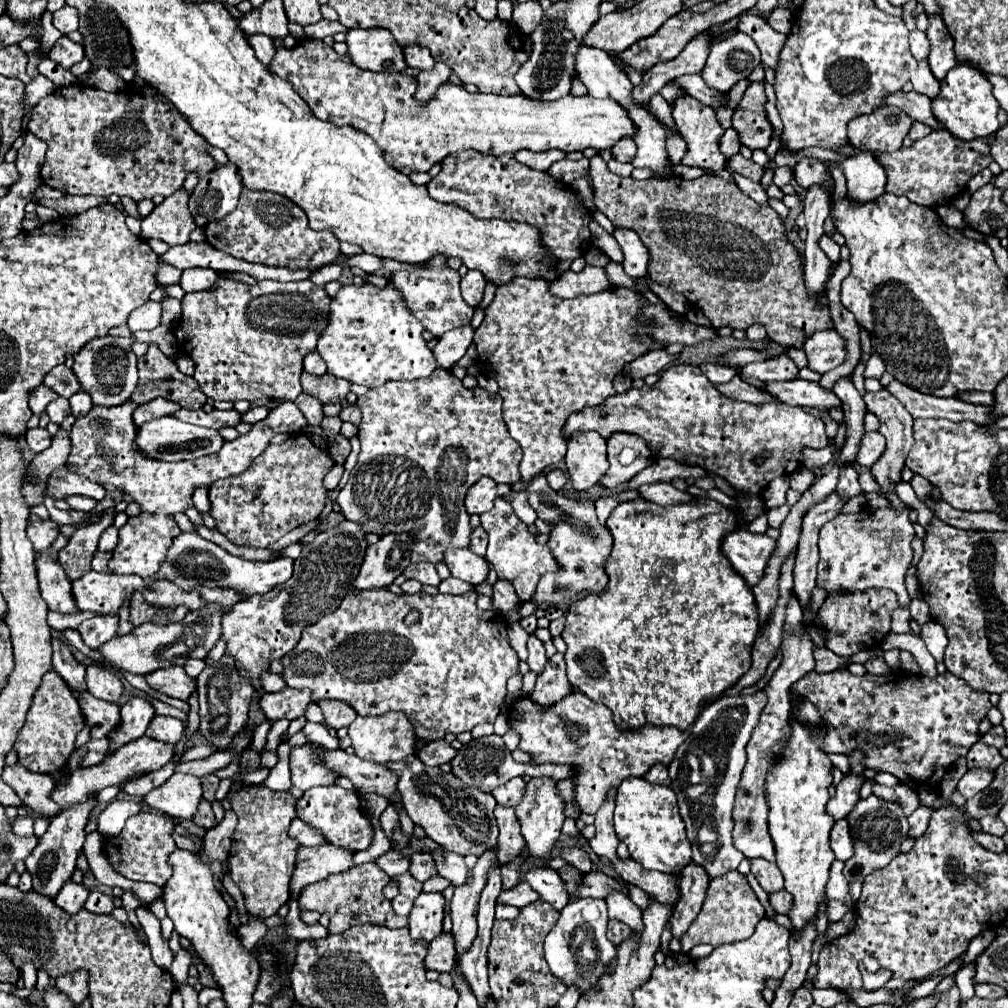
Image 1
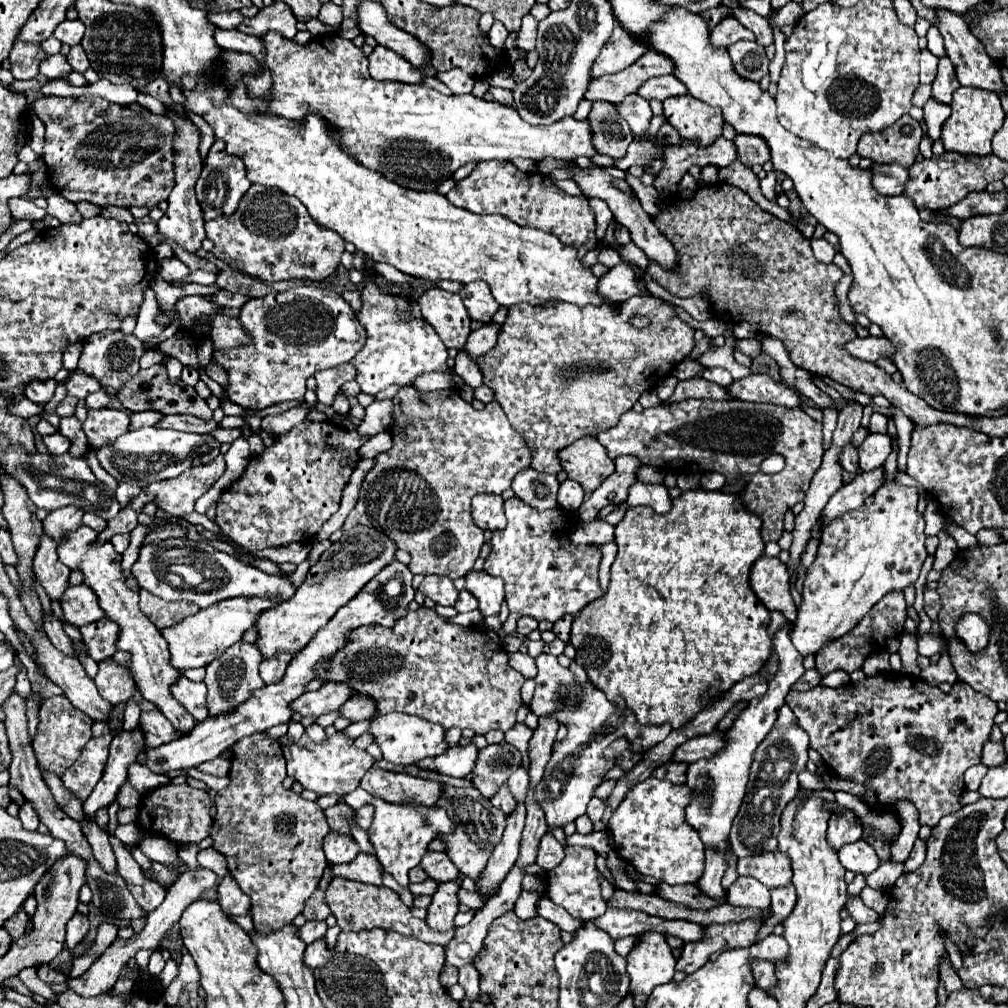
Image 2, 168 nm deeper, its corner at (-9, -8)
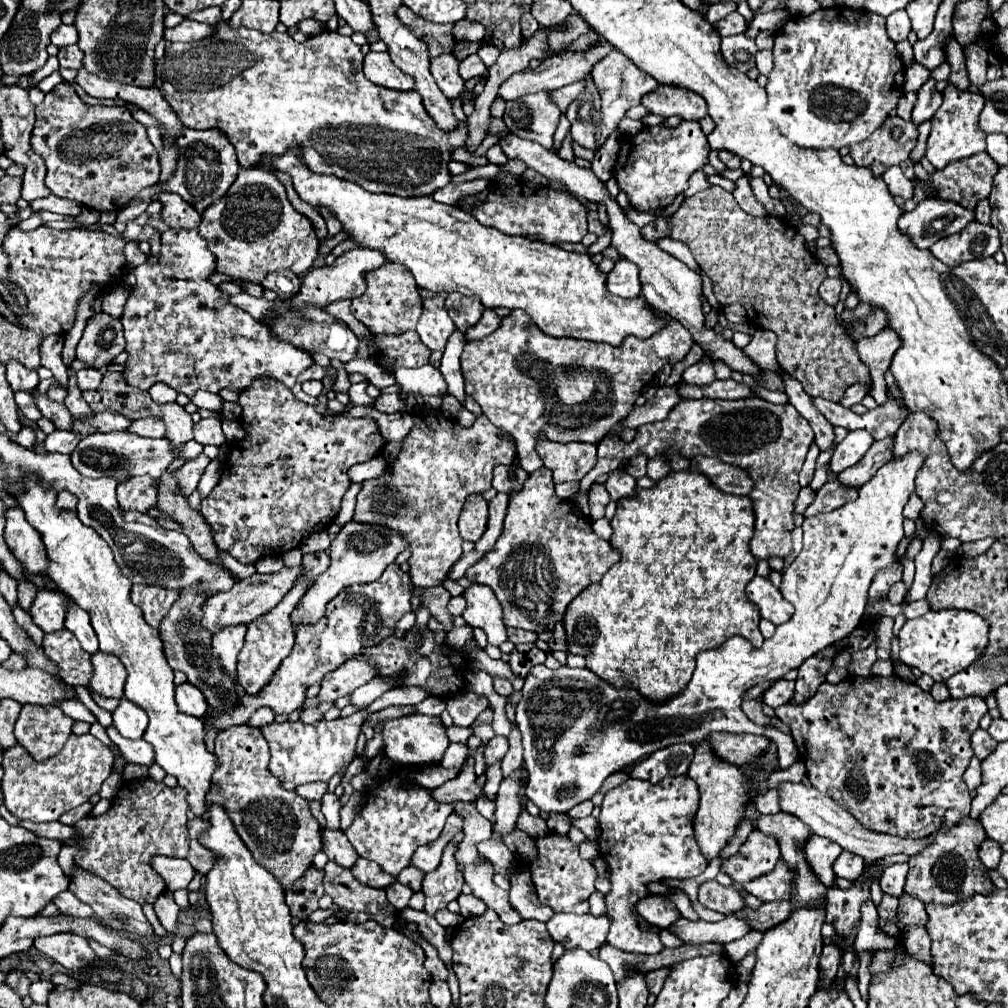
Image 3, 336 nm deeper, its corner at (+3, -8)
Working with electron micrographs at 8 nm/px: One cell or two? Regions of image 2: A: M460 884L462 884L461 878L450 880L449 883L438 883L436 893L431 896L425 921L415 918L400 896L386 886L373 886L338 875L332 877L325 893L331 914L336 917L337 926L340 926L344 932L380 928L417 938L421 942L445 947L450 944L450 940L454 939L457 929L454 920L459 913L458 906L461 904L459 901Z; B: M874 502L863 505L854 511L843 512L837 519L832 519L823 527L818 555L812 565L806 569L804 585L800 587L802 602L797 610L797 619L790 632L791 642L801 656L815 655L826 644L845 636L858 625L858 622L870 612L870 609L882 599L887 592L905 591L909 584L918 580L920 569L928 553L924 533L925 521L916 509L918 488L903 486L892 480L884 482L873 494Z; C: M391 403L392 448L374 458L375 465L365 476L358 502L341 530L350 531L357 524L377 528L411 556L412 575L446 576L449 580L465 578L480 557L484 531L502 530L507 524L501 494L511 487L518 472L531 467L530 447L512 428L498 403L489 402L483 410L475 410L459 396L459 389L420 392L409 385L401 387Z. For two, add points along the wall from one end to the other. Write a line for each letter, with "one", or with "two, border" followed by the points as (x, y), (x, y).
A: two, border (425, 920), (435, 930), (448, 930), (454, 927)
B: one
C: two, border (500, 495), (482, 492), (478, 493), (470, 501), (471, 519), (483, 531)

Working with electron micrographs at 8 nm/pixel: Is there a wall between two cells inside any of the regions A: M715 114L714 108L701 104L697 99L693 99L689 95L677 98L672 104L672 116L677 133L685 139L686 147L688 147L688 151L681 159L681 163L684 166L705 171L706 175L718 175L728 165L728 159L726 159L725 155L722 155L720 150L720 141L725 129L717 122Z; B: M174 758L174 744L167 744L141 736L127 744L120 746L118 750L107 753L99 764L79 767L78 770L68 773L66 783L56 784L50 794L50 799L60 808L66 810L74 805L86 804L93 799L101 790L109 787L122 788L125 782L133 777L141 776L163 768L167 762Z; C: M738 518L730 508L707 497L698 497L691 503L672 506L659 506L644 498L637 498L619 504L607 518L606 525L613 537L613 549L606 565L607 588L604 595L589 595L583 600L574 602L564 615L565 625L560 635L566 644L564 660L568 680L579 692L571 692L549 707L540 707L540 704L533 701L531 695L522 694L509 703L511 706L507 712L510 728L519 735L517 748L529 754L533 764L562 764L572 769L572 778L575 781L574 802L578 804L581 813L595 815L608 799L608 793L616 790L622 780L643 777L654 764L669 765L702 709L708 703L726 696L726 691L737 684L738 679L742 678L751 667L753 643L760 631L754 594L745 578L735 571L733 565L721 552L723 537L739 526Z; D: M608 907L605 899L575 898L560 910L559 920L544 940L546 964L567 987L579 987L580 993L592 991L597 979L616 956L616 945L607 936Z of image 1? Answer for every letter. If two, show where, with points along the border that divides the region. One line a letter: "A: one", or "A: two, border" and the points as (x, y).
A: one
B: one
C: two, border (579, 692), (604, 705), (620, 729), (636, 729), (650, 723), (687, 731)
D: one

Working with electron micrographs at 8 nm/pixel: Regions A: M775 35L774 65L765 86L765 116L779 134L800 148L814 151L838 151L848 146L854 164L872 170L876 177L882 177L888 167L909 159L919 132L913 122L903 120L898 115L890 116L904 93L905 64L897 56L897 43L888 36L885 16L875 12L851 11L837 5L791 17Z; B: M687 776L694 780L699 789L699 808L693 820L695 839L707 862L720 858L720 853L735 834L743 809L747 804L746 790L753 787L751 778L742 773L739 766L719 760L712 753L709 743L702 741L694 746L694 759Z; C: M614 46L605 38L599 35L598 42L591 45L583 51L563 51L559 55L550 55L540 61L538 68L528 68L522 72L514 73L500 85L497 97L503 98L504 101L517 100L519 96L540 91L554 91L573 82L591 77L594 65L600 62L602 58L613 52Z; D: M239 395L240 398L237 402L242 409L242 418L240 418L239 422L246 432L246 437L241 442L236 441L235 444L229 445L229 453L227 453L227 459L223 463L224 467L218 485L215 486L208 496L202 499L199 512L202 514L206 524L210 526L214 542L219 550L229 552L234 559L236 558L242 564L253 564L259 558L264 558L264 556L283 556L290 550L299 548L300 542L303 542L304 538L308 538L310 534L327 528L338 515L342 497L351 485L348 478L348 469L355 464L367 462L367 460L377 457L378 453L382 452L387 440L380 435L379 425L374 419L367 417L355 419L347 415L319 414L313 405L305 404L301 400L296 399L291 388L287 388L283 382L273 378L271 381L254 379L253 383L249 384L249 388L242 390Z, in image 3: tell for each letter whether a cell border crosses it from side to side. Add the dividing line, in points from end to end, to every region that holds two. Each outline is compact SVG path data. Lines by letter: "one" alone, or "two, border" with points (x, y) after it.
A: two, border (889, 115), (865, 139), (853, 142), (848, 146)
B: one
C: one
D: one

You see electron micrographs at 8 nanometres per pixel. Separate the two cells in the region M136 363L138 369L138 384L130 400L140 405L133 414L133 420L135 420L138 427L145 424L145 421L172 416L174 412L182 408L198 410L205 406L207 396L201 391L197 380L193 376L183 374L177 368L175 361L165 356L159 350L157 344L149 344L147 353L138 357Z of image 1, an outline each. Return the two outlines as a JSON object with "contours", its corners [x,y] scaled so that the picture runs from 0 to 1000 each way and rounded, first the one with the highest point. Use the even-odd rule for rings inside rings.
{"contours":[[[[154,340],[147,342],[146,350],[135,356],[137,366],[136,386],[130,392],[129,397],[136,401],[144,401],[152,396],[161,394],[161,396],[171,397],[172,400],[178,400],[181,405],[188,407],[200,406],[205,399],[205,393],[199,388],[195,377],[191,373],[182,371],[176,365],[176,361],[171,355],[167,355],[158,347]]],[[[158,394],[149,399],[145,399],[144,401],[139,401],[138,405],[136,405],[132,411],[132,417],[134,417],[134,420],[136,420],[136,423],[138,424],[144,421],[144,418],[171,413],[173,409],[180,406],[181,403],[179,403],[178,400],[172,400],[171,397]]]]}

